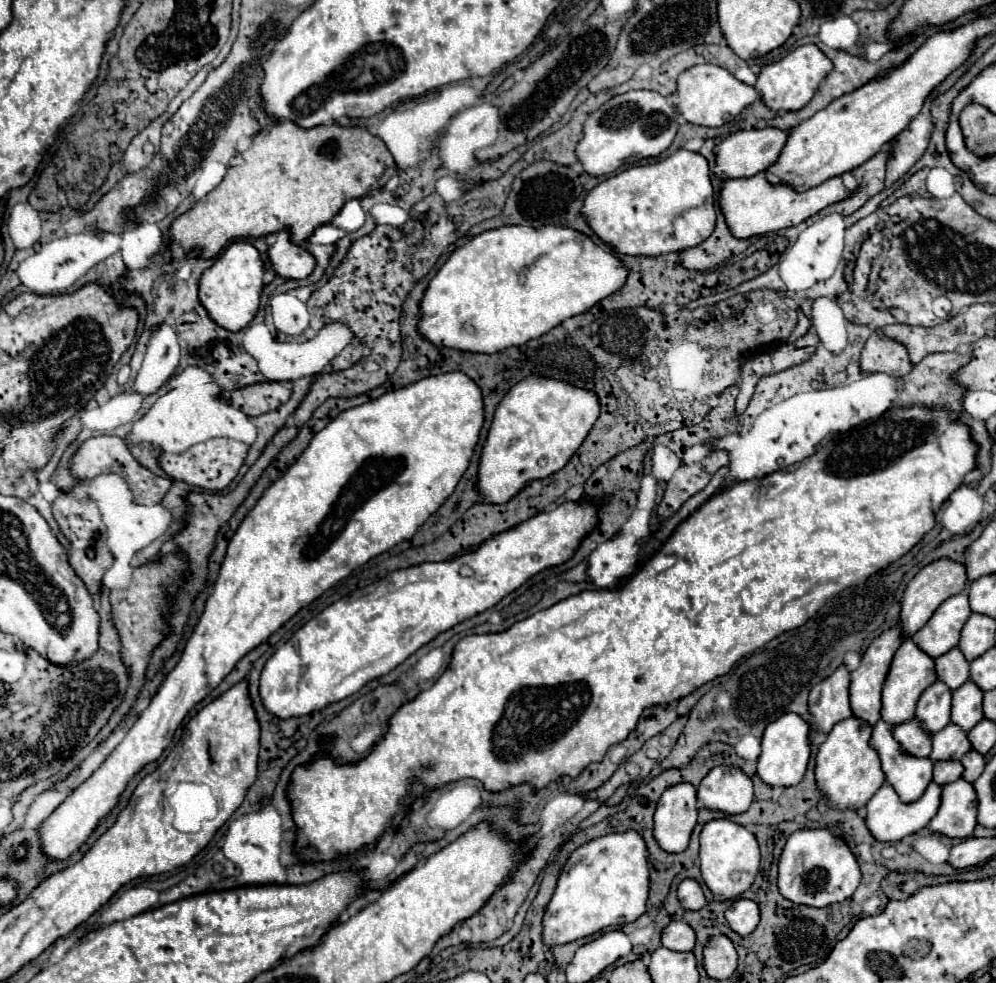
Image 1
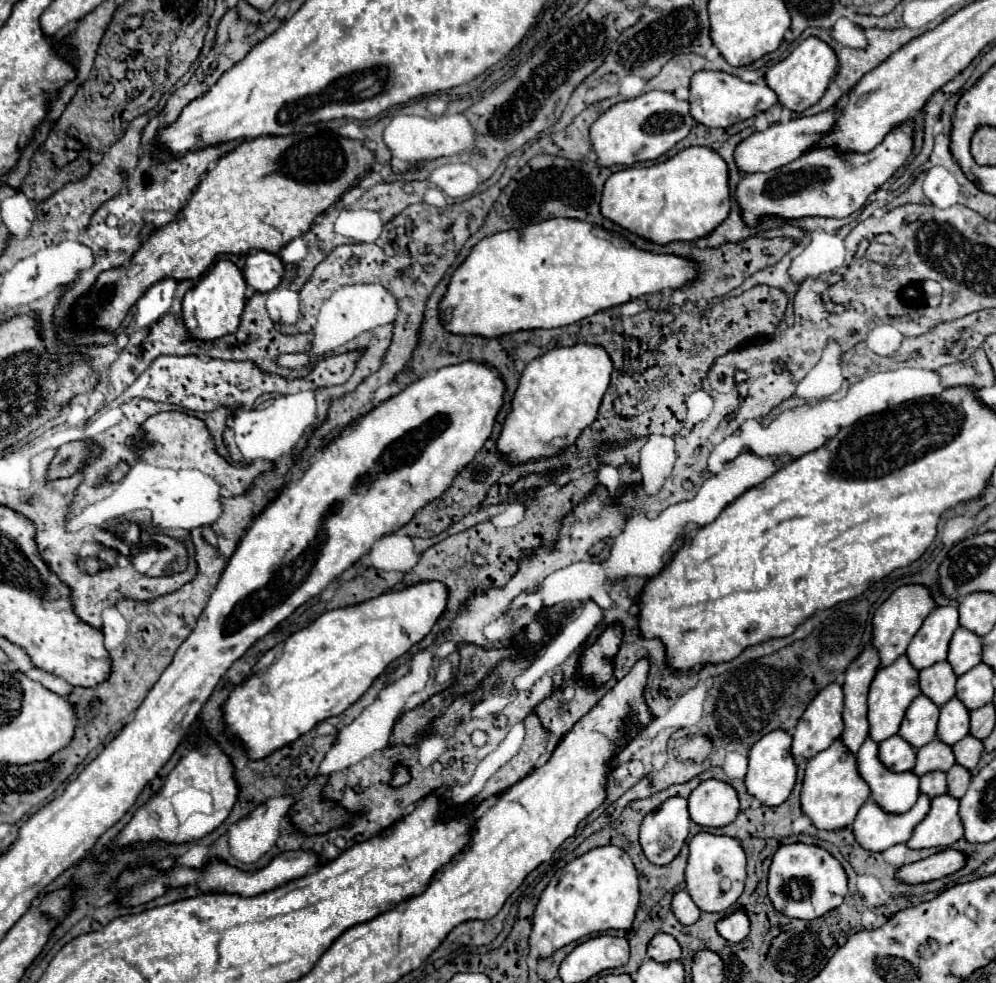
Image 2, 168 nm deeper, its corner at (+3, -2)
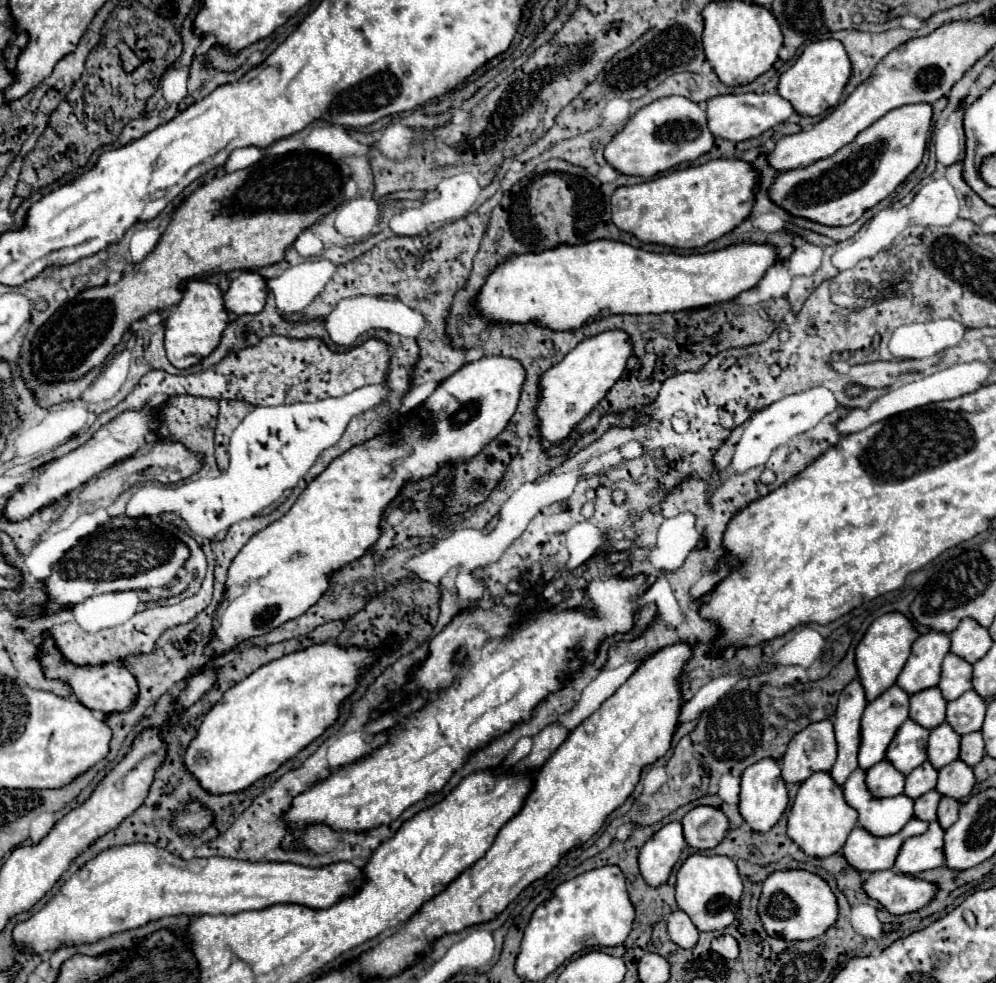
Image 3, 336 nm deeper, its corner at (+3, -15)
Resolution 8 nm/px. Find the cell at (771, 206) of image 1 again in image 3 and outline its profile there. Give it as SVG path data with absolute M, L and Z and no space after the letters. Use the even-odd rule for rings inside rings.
M908 104L900 106L896 110L890 110L880 120L876 120L872 126L868 126L864 132L860 132L850 144L840 148L830 158L818 160L810 164L808 168L782 172L776 176L774 184L768 188L768 198L786 210L790 216L808 218L812 222L824 224L824 226L850 226L854 224L868 208L882 202L886 196L890 196L900 182L906 180L910 172L914 172L924 156L926 148L926 136L932 122L932 106L930 104Z

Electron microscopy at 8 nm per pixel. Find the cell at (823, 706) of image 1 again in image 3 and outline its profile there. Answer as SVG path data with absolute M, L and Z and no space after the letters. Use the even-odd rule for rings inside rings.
M830 720L812 722L790 740L788 750L780 760L782 776L788 784L804 782L814 772L830 770L834 760L836 760L836 740L832 722Z

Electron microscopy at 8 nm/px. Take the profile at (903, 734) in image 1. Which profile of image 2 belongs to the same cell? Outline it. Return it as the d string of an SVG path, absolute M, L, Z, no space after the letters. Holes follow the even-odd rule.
M894 735L894 737L880 743L878 757L886 769L896 771L896 773L904 773L904 771L914 769L916 749L912 745L908 745L904 739L900 739L898 735Z

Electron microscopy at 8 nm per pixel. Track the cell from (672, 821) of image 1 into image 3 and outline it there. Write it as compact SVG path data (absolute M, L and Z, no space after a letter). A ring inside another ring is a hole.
M670 822L662 826L642 848L638 856L640 874L650 886L660 886L668 880L674 864L680 860L686 846L682 824Z

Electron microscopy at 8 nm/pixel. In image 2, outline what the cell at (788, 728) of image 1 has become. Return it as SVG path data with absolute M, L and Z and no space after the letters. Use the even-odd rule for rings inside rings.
M770 731L764 735L748 755L748 773L746 773L746 789L752 797L762 801L768 807L782 805L796 783L796 763L790 753L792 737L786 731Z

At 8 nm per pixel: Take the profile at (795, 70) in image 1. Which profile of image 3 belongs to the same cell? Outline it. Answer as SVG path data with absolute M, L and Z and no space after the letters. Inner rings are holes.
M818 40L804 48L796 64L790 66L778 82L778 94L792 104L800 116L818 116L834 108L842 96L842 90L850 78L850 60L844 46L838 40Z

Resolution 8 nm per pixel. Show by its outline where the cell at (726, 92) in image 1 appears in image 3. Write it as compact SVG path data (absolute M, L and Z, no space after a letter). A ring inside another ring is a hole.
M724 94L706 100L706 118L710 132L718 138L732 142L742 142L760 136L762 132L786 122L792 112L792 104L788 104L778 94Z

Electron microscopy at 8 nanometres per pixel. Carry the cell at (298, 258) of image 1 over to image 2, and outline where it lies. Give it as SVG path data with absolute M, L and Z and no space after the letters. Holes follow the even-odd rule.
M252 251L246 257L242 277L256 293L268 293L280 285L284 267L282 261L268 251Z

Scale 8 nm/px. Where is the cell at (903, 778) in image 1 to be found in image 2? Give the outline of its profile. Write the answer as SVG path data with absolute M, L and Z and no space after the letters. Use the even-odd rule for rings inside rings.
M870 737L856 753L856 767L872 791L874 803L880 805L882 811L898 815L916 803L920 795L920 779L912 771L894 773L886 769L878 759L878 743L874 743Z

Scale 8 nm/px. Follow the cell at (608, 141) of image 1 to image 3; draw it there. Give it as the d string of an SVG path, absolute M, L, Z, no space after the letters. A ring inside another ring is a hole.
M668 96L638 110L628 120L628 124L606 144L604 160L620 174L652 178L680 162L696 160L712 146L714 136L706 126L706 114L700 104L684 96Z

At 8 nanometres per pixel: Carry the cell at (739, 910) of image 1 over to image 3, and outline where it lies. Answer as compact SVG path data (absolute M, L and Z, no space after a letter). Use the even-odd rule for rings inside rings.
M722 934L722 936L716 936L712 940L712 948L724 956L724 958L736 958L740 954L740 948L738 948L738 942L734 936L730 934Z

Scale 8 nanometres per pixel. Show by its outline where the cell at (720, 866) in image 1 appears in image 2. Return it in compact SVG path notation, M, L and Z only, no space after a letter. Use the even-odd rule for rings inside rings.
M702 831L690 839L688 849L690 855L684 871L684 883L692 901L698 905L700 911L708 913L726 911L742 895L746 881L746 855L740 847L740 841Z

